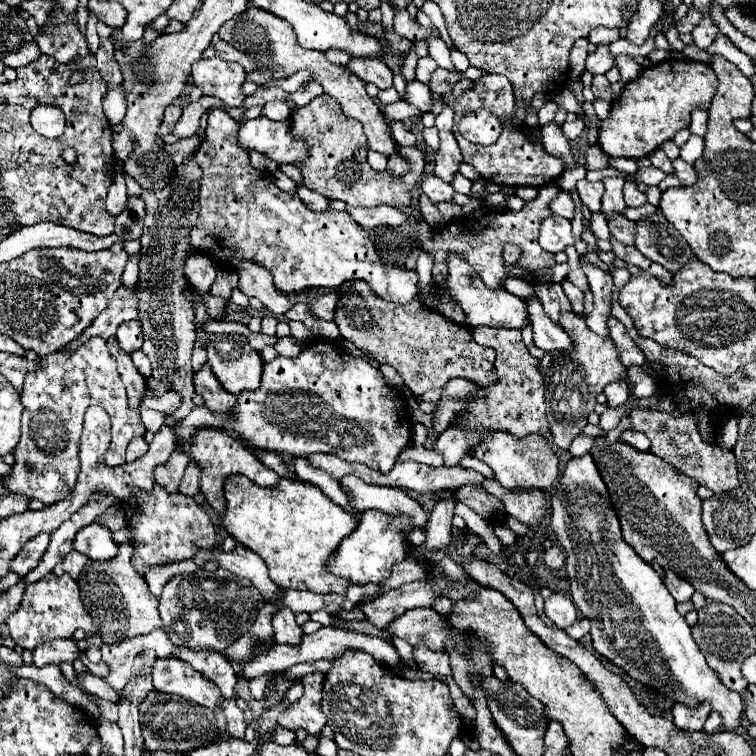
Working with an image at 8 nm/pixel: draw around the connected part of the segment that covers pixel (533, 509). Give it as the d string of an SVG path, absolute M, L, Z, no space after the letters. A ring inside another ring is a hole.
M486 478L482 482L482 488L506 506L508 516L526 522L528 526L536 526L540 518L546 514L548 500L542 490L528 488L526 492L510 492L508 488L502 488L494 478Z

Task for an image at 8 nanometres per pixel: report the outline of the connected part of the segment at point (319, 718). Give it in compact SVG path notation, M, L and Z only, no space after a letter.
M312 672L300 678L304 686L304 694L292 702L278 718L278 724L288 730L306 730L312 736L320 736L322 728L326 726L326 716L320 708L322 702L322 680L326 676L322 672Z

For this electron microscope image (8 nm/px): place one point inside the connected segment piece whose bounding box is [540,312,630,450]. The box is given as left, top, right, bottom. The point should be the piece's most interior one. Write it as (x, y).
(573, 379)

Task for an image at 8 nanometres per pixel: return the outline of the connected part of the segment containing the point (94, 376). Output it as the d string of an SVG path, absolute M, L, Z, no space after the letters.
M90 338L74 352L58 350L38 360L38 370L28 372L20 392L24 406L22 412L22 438L14 450L12 470L2 476L2 486L8 492L36 498L46 506L64 500L76 484L78 442L82 434L82 420L88 406L102 406L112 420L112 442L105 456L105 463L114 468L124 464L124 452L134 436L146 432L140 412L128 406L126 388L116 370L116 360L106 348L106 340Z

